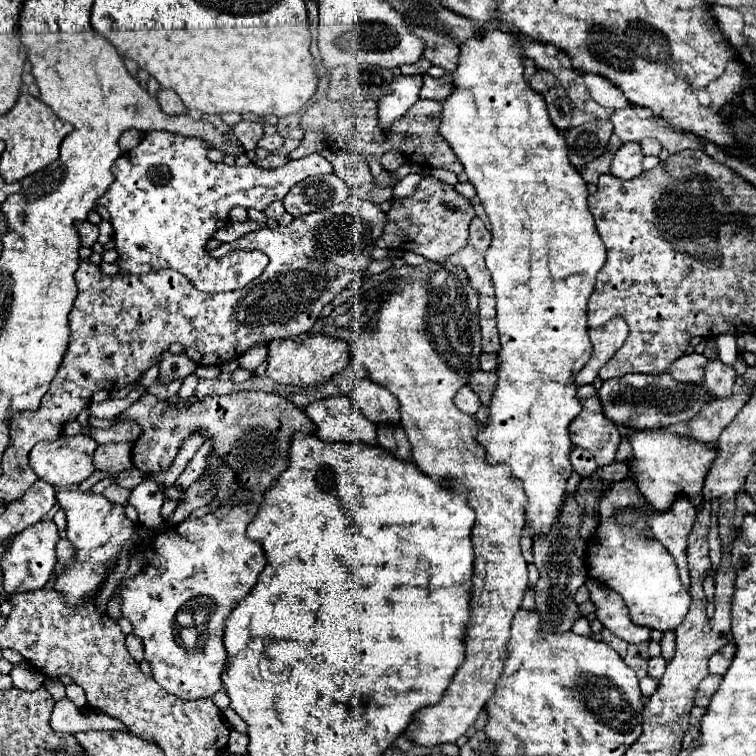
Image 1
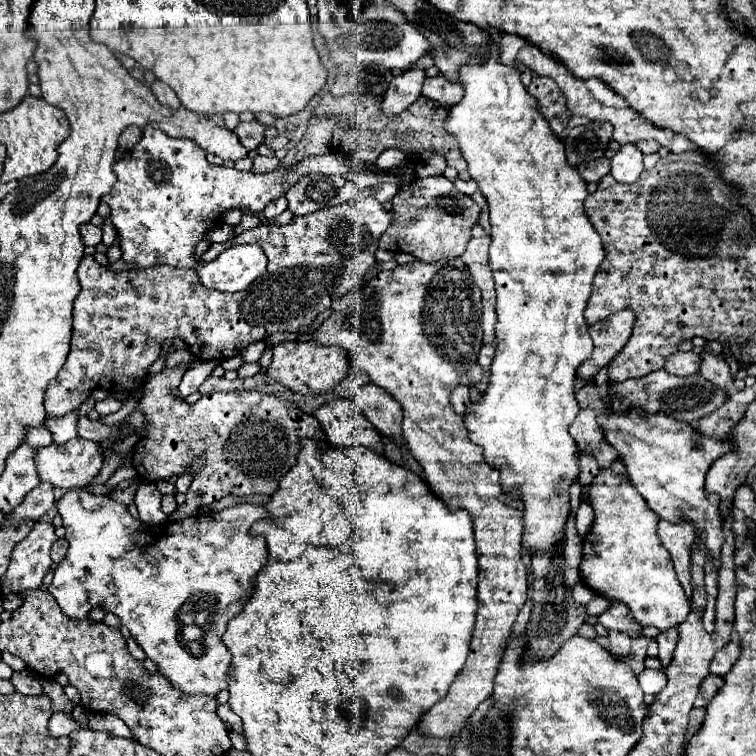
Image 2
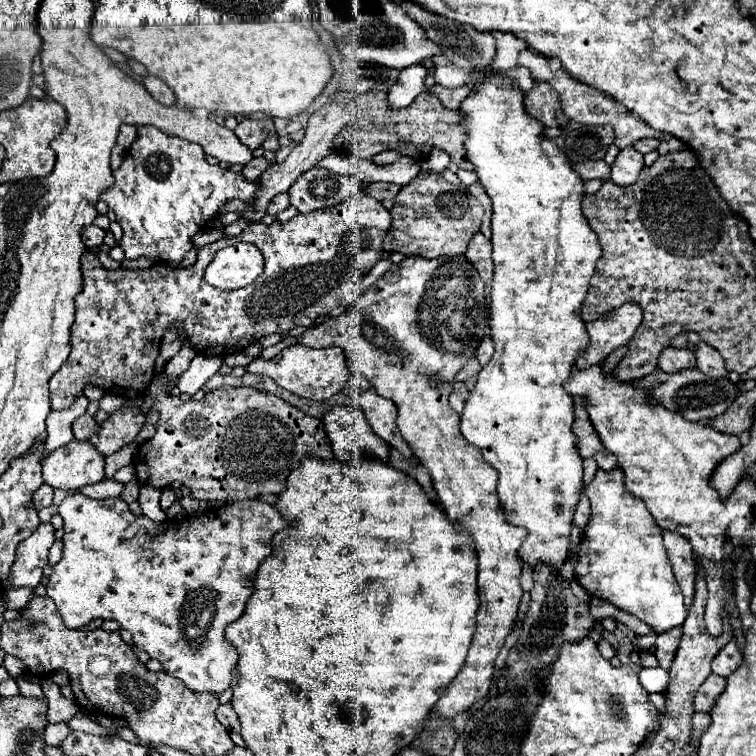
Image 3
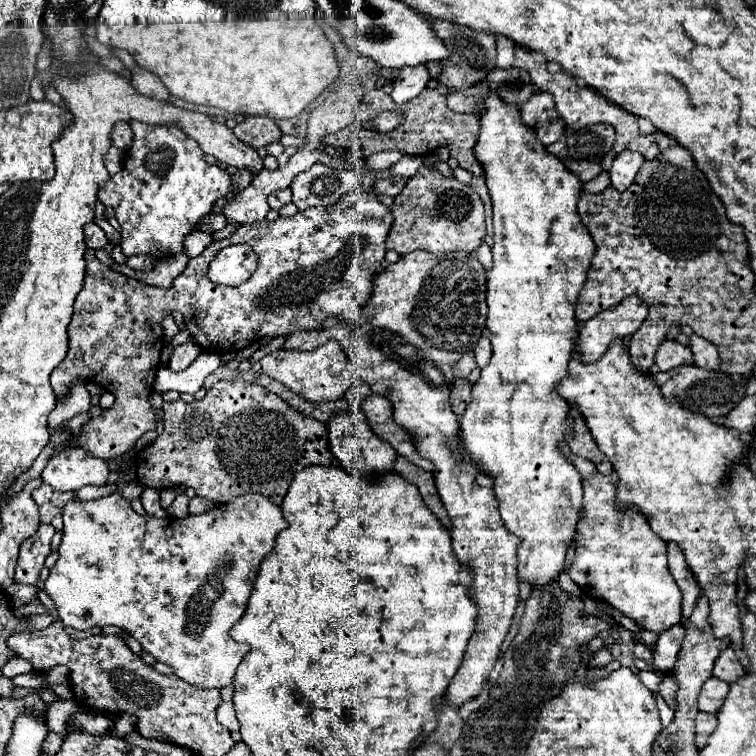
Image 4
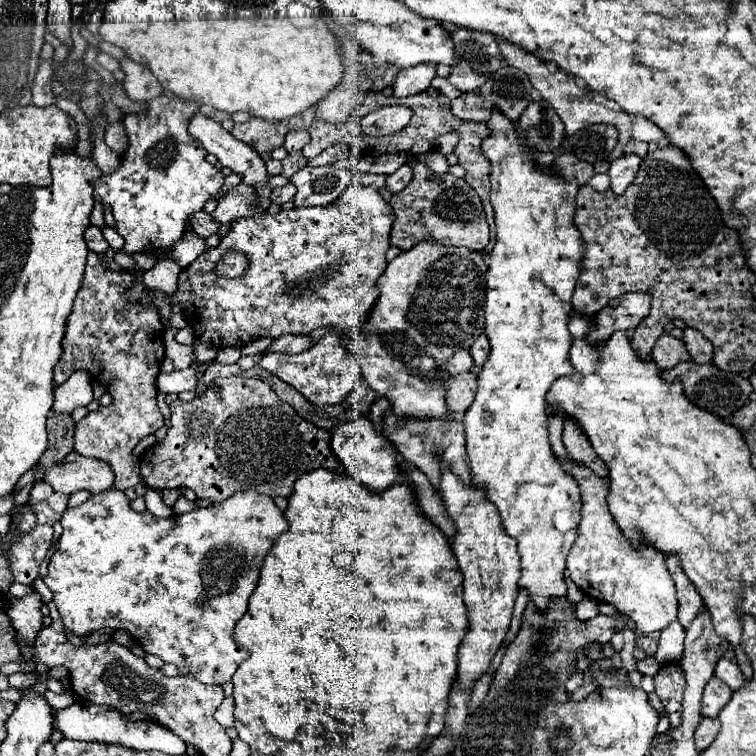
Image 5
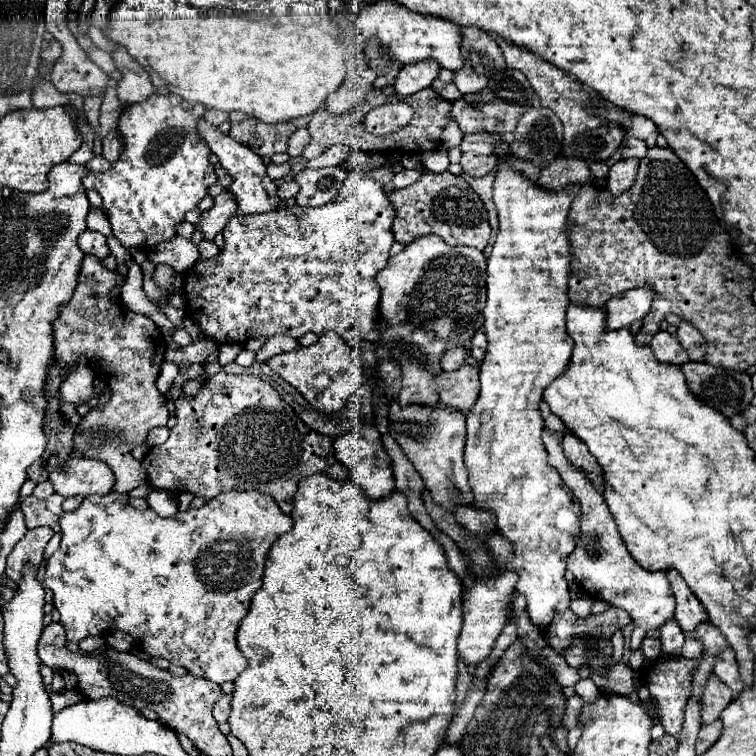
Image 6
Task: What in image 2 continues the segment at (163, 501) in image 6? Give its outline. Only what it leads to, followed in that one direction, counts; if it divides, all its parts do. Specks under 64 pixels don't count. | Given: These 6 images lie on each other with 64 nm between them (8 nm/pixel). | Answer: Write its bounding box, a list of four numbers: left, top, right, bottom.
[134,484,168,526]

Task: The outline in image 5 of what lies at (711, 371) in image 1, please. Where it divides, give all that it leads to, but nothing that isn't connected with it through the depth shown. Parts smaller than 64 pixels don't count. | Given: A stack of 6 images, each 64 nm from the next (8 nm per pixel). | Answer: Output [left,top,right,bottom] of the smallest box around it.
[682,328,712,364]

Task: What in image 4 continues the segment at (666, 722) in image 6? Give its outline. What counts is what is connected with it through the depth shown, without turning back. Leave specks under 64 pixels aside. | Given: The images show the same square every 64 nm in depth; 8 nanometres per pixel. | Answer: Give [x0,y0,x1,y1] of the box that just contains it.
[658,672,676,710]

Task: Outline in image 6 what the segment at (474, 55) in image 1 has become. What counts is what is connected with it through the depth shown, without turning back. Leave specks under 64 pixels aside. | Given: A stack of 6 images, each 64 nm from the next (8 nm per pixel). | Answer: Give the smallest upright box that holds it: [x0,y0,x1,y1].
[464,158,580,630]

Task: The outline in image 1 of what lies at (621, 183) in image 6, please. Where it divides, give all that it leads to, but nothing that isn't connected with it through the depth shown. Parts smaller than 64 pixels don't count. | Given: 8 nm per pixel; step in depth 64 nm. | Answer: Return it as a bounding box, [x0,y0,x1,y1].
[610,142,642,180]

